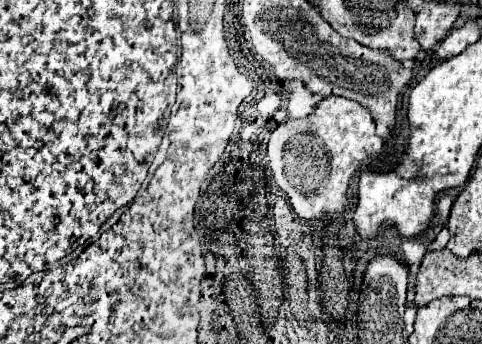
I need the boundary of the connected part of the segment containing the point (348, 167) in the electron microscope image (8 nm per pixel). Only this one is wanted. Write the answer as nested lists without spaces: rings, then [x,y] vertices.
[[[326,97],[308,117],[286,121],[284,131],[296,135],[300,147],[292,145],[292,139],[278,135],[276,129],[268,129],[268,163],[272,163],[276,187],[288,195],[288,219],[306,221],[306,235],[338,237],[338,225],[344,223],[348,213],[350,177],[382,153],[384,139],[374,133],[370,111],[344,97]]]

